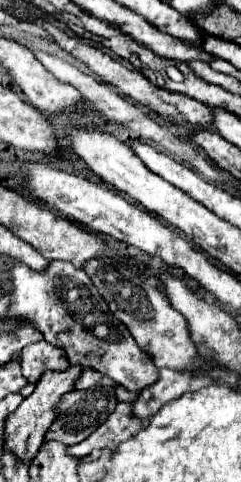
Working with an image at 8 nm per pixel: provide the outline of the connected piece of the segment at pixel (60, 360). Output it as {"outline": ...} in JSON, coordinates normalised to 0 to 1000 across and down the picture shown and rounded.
{"outline":[[[178,705],[104,718],[79,747],[120,793],[154,793],[178,768],[270,768],[286,759],[278,734],[237,718],[178,718]]]}

